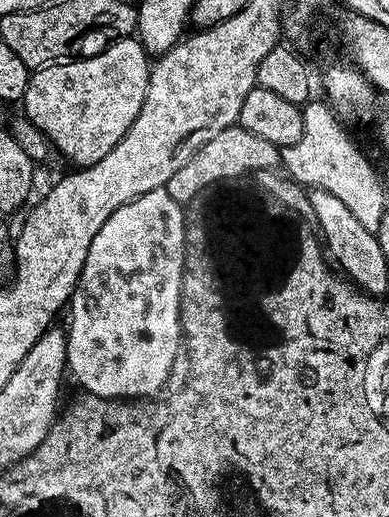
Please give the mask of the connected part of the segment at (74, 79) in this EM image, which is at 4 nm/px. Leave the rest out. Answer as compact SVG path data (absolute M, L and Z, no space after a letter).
M123 36L104 46L107 47L92 58L79 58L76 62L60 60L50 66L38 67L32 73L21 103L25 117L40 129L52 147L58 153L60 150L75 168L97 164L101 156L109 156L109 152L113 152L117 140L121 140L121 136L129 132L133 120L137 120L137 112L141 112L141 104L145 100L149 84L152 63L138 37Z

